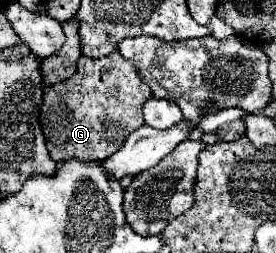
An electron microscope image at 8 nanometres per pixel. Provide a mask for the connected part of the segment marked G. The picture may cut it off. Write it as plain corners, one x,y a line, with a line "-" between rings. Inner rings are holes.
118,51
103,58
82,55
73,77
45,87
41,129
51,157
57,163
69,159
105,161
123,145
129,133
143,125
141,107
149,97
149,85
139,79
133,63
124,59

